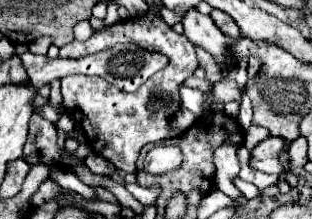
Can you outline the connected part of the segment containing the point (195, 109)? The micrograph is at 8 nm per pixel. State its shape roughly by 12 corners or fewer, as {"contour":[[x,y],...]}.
{"contour":[[181,85],[181,105],[195,113],[205,115],[203,95],[197,89]]}

